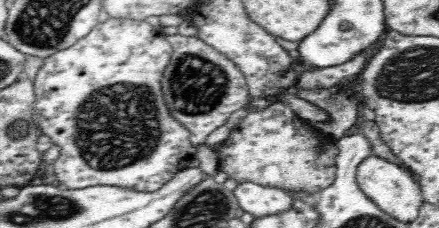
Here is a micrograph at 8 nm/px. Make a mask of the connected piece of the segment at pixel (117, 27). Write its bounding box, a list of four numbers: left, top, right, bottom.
[32,17,196,192]

